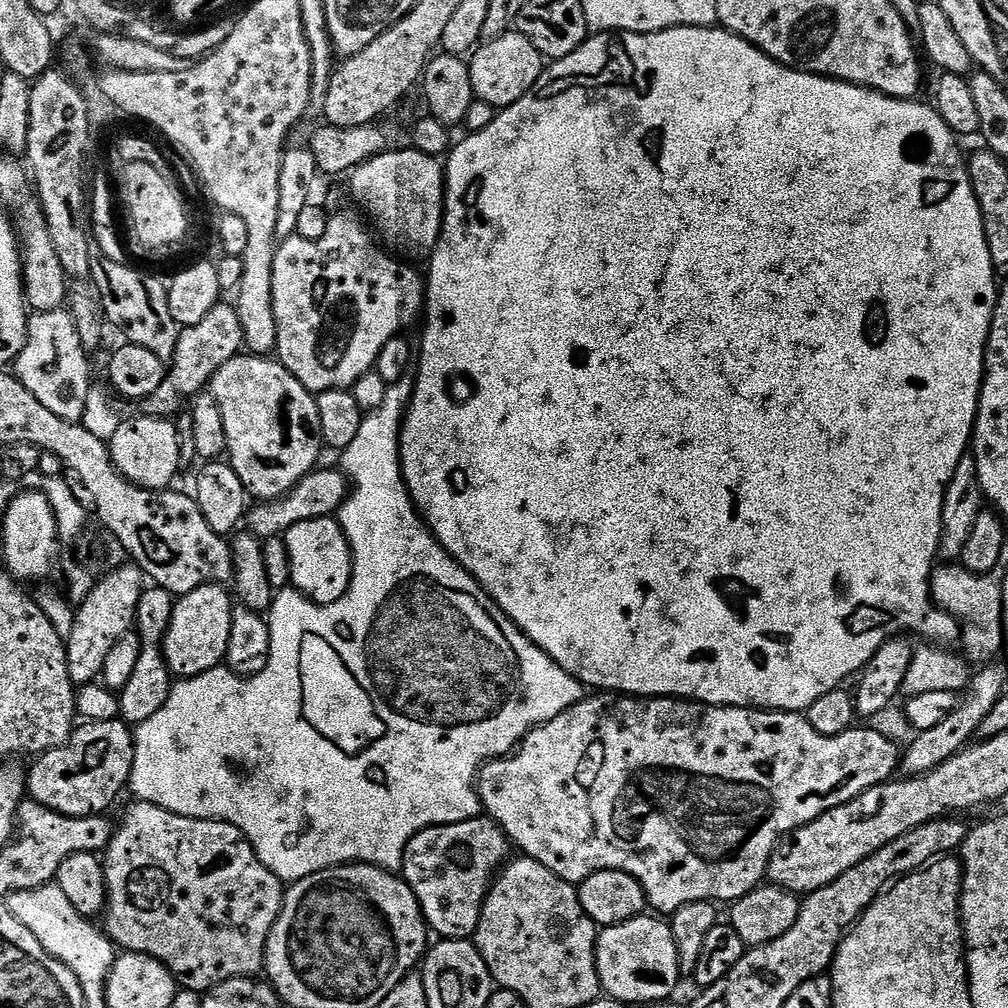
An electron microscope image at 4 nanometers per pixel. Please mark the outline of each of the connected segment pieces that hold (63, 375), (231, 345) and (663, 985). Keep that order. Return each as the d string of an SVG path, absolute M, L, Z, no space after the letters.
M69 309L33 313L29 317L27 341L14 361L14 375L34 394L38 402L46 407L46 410L50 410L52 414L57 414L58 417L62 417L66 421L81 423L87 400L92 394L90 368L92 369L92 362L88 350L82 346L76 320Z
M231 303L216 304L214 310L202 318L202 322L187 325L181 331L175 357L167 369L162 386L139 401L139 411L145 416L175 417L175 412L180 408L180 396L195 398L201 395L209 387L216 371L241 355L243 348L244 327L238 310Z
M655 915L636 916L612 928L604 928L596 942L596 969L601 989L611 999L628 1004L652 1004L664 1000L682 980L674 934Z

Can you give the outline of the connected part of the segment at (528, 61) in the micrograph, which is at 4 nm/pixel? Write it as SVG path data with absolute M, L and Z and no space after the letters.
M509 30L497 40L488 40L475 49L470 60L472 90L493 109L510 108L524 99L546 67L545 57L518 30Z

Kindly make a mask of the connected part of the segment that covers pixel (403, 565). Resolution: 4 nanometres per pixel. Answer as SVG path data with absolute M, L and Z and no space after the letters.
M394 391L387 393L382 406L378 406L375 412L365 415L354 442L342 452L343 471L353 485L357 484L356 493L353 491L338 511L340 527L354 549L352 581L347 594L333 604L316 604L303 592L297 592L295 587L277 591L266 613L268 629L272 631L266 670L245 678L237 676L231 668L221 666L197 676L177 679L171 685L165 705L134 732L136 757L132 763L130 792L136 795L135 799L158 804L179 816L222 820L234 825L244 833L262 863L282 882L295 882L338 864L376 864L389 870L403 869L404 852L419 832L436 824L453 824L481 815L480 794L476 789L478 773L489 760L507 757L533 728L550 722L586 695L585 685L557 660L537 648L526 633L515 633L516 648L508 641L503 626L492 617L494 608L488 593L432 535L413 504L408 487L404 485L404 474L400 471L400 430L410 400L405 393L403 396Z

